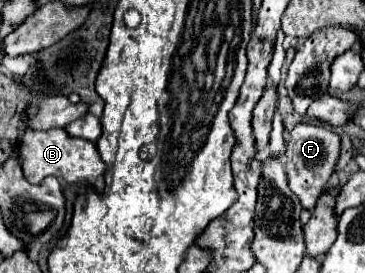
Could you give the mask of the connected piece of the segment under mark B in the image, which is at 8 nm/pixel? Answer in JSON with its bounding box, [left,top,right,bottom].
[19,113,103,191]

